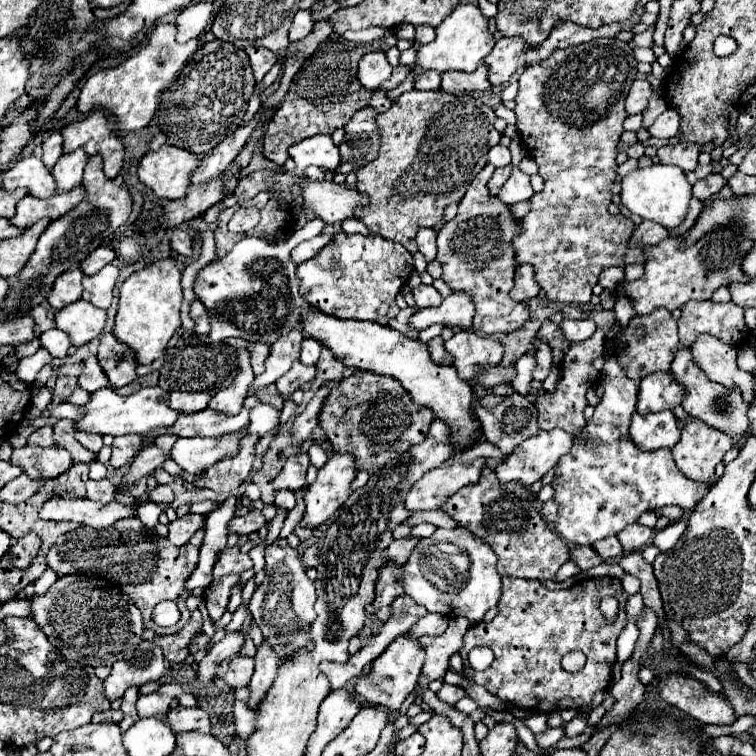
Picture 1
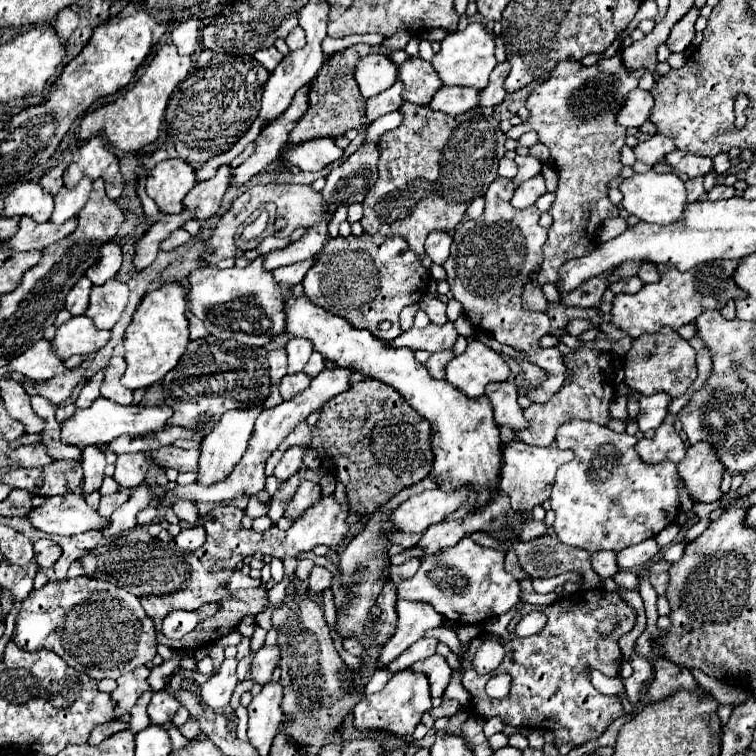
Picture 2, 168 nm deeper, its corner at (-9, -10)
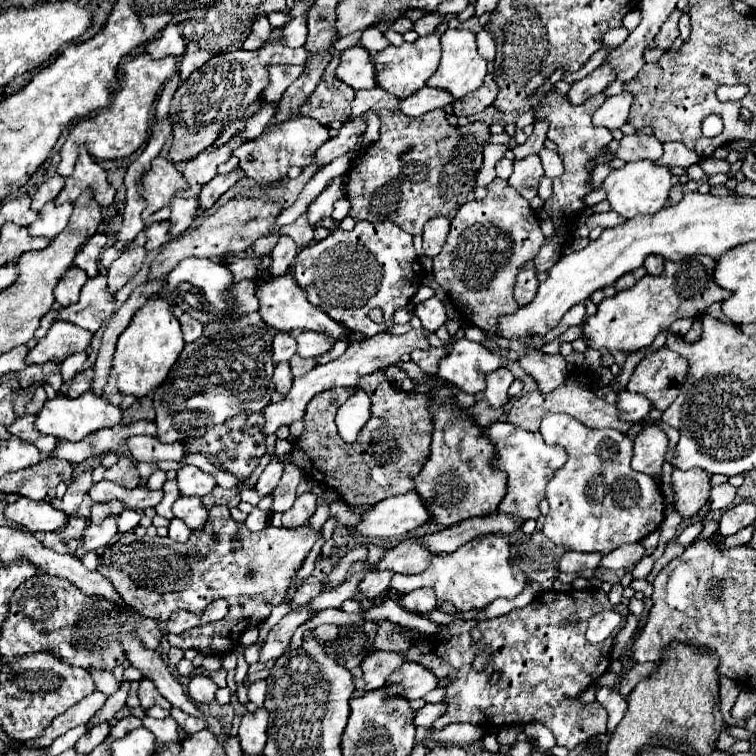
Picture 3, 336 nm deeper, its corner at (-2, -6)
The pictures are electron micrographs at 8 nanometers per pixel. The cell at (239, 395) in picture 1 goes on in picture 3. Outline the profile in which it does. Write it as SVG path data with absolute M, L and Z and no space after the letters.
M182 465L178 469L176 481L178 481L180 495L196 495L196 497L204 497L216 485L216 477L214 475L208 475L208 473L200 471L194 465Z

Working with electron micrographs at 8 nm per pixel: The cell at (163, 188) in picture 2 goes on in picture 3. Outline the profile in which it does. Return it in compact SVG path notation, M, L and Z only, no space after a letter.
M156 157L152 161L152 169L142 177L142 187L142 197L146 199L146 209L142 211L142 217L148 219L152 213L166 207L178 189L186 187L186 177L174 167L172 161Z

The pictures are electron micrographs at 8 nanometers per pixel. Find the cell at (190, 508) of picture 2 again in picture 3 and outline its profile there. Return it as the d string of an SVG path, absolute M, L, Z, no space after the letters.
M178 497L172 511L190 529L202 529L208 519L208 511L204 509L200 497Z

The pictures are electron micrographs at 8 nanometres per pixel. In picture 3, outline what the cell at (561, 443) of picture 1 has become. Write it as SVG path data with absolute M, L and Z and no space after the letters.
M492 423L484 431L484 435L496 447L496 455L498 455L496 467L500 467L502 471L508 473L508 491L506 491L506 497L500 501L498 511L508 513L520 521L538 519L540 517L538 503L544 499L546 483L550 481L552 473L566 463L564 447L558 447L558 445L550 447L544 443L540 433L530 433L520 427L510 425L510 423Z

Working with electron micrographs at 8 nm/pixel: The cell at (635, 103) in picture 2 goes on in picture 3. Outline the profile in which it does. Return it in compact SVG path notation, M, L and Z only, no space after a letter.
M628 91L608 97L604 101L604 105L594 113L594 123L600 127L606 127L610 131L622 127L628 119L628 111L630 111L632 101L634 101L634 95L630 95Z

